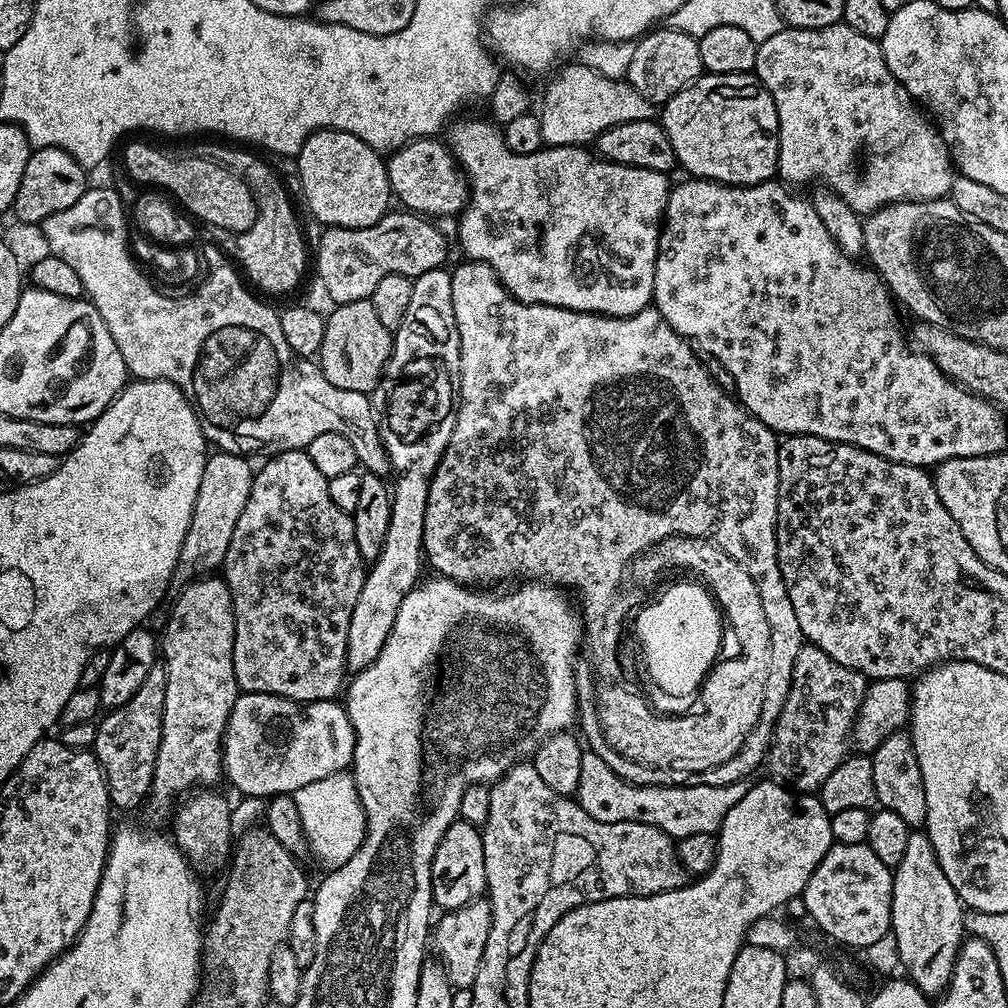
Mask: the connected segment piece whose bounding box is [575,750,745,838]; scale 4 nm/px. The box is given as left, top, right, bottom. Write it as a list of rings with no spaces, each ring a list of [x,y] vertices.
[[[581,751],[582,770],[578,774],[578,790],[575,799],[598,822],[642,822],[662,830],[668,836],[679,838],[692,834],[719,833],[722,822],[730,810],[742,798],[743,783],[730,786],[682,786],[659,788],[658,786],[634,786],[616,776],[598,753]]]

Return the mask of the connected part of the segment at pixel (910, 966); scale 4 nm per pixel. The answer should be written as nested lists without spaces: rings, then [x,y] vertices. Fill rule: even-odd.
[[[909,831],[906,842],[906,855],[902,862],[898,862],[892,874],[892,931],[890,933],[896,940],[898,955],[907,979],[912,981],[912,985],[929,998],[939,997],[940,993],[948,987],[954,962],[958,958],[958,950],[966,939],[966,929],[964,927],[964,917],[966,909],[954,886],[950,886],[950,878],[942,874],[942,866],[938,862],[938,854],[930,842],[927,831]]]

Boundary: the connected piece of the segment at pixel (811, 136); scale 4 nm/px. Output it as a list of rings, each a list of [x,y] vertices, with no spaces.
[[[843,22],[825,28],[786,26],[781,32],[774,34],[774,38],[759,41],[754,74],[762,82],[762,86],[766,86],[770,98],[774,98],[774,106],[778,110],[778,176],[781,181],[797,186],[796,184],[808,184],[811,180],[820,179],[824,183],[821,185],[838,193],[853,210],[861,214],[877,212],[879,208],[884,208],[887,204],[896,204],[900,200],[942,200],[951,193],[954,165],[946,142],[940,137],[935,123],[921,111],[912,95],[900,85],[898,78],[890,74],[879,40],[866,38],[866,34],[858,34],[858,30]]]

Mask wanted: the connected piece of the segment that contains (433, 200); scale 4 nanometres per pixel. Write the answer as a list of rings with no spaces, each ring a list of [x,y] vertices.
[[[421,138],[419,140],[411,140],[408,144],[404,144],[401,148],[397,148],[395,152],[387,157],[386,163],[388,165],[388,181],[392,187],[392,195],[398,201],[401,200],[403,207],[409,212],[417,213],[425,218],[439,218],[444,216],[455,217],[457,214],[463,212],[464,205],[468,203],[468,181],[463,172],[460,170],[460,165],[457,164],[455,156],[452,154],[451,148],[447,143],[440,138]]]

